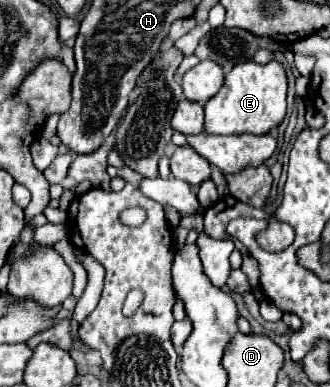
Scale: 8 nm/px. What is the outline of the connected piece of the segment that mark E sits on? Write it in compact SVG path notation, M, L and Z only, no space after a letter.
M254 60L238 64L226 74L220 92L204 106L204 130L208 134L268 134L280 126L286 116L286 72L272 60L262 66Z

